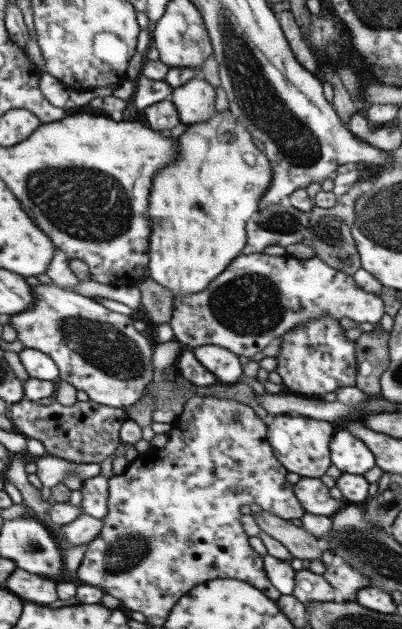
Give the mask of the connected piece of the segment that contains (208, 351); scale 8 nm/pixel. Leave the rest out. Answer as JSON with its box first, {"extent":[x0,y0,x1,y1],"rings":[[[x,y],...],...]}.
{"extent":[190,345,242,384],"rings":[[[203,345],[191,348],[190,351],[197,362],[200,361],[207,371],[215,375],[218,383],[232,384],[242,373],[238,357],[224,351],[223,347]]]}

